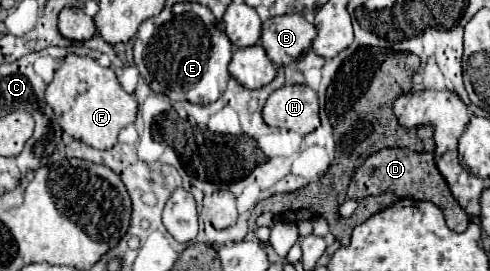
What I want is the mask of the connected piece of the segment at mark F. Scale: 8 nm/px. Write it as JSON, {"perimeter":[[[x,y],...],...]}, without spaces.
{"perimeter":[[[74,53],[66,55],[56,69],[52,83],[46,89],[46,103],[52,107],[66,133],[94,149],[110,149],[118,139],[118,131],[134,123],[138,111],[136,97],[122,89],[112,69],[98,65],[92,57]]]}

